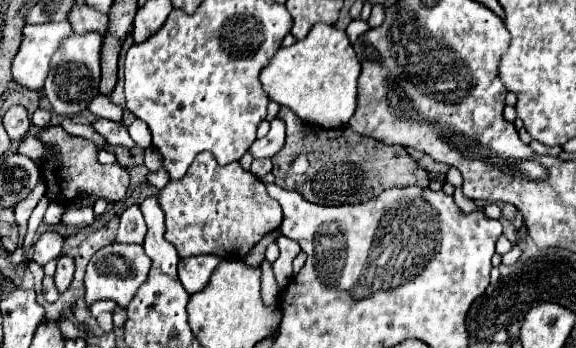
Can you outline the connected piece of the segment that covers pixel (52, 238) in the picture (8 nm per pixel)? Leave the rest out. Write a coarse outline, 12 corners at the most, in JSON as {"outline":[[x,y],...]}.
{"outline":[[48,230],[34,244],[40,266],[62,254],[64,238]]}

